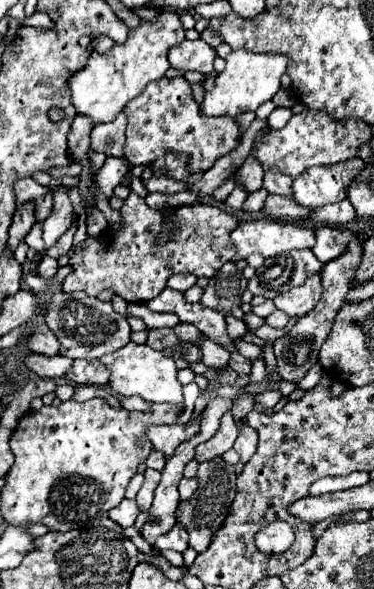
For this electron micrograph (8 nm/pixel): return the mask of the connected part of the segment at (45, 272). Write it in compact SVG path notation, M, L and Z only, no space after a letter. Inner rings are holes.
M44 256L40 260L40 264L38 264L38 274L42 278L52 278L56 274L56 270L58 270L58 262L54 258L50 258L50 256Z

